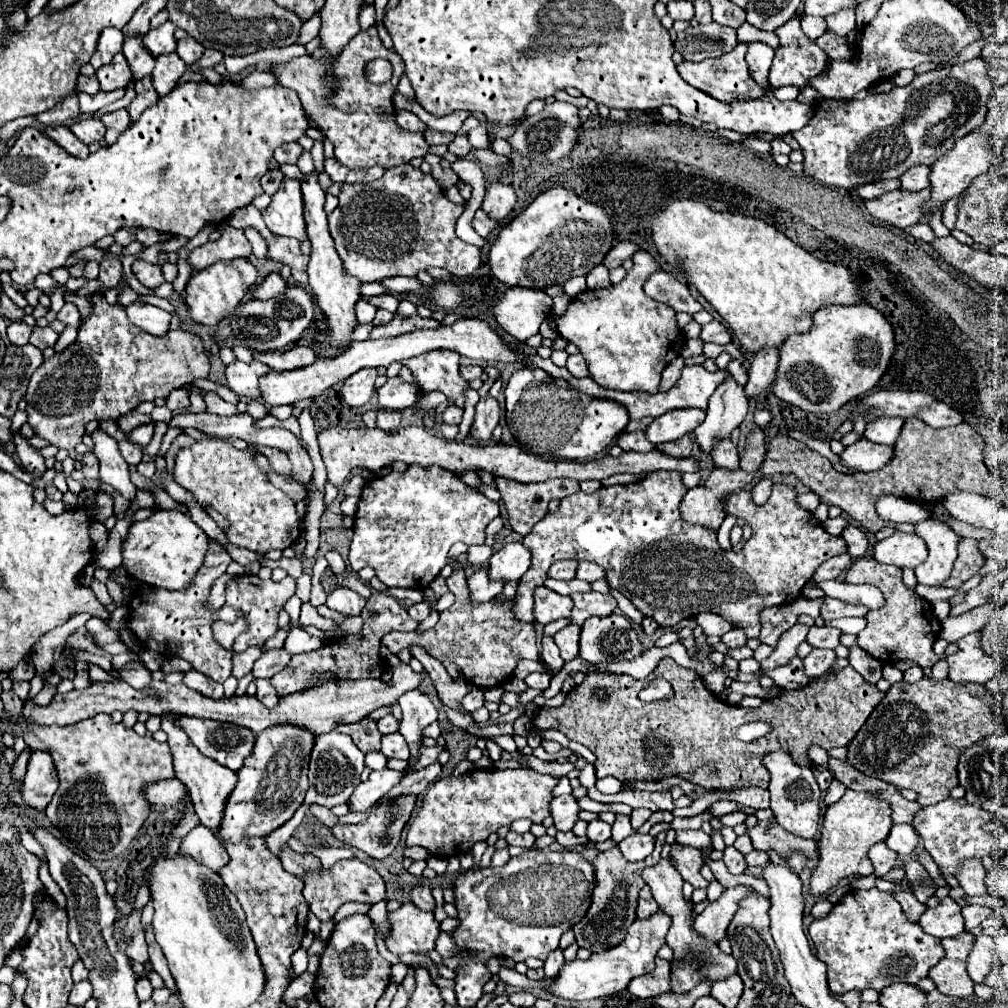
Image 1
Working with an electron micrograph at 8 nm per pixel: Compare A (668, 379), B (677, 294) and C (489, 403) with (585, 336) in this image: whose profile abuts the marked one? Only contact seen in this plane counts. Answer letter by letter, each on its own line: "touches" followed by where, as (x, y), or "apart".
A: touches (664, 368)
B: touches (654, 298)
C: apart

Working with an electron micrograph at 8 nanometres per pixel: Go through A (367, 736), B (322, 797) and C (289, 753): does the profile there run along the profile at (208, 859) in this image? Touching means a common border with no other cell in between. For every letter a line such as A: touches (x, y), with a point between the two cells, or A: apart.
A: apart
B: apart
C: touches (217, 838)

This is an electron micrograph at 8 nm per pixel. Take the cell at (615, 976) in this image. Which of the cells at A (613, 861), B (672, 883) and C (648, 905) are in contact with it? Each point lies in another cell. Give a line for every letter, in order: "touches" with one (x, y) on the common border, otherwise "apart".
A: touches (618, 943)
B: touches (670, 925)
C: touches (648, 917)

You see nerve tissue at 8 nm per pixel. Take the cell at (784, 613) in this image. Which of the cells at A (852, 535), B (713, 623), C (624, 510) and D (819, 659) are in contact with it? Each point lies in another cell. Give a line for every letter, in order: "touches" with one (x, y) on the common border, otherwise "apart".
A: apart
B: apart
C: touches (772, 606)
D: apart

